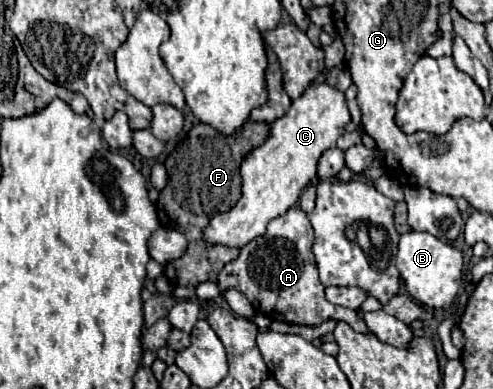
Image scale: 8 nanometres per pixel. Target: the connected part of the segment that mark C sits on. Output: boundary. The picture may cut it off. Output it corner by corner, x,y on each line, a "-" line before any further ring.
327,82
311,84
301,98
293,100
289,112
271,124
269,140
245,158
241,164
243,196
235,208
211,218
203,232
205,240
209,244
241,248
253,238
263,236
267,224
285,214
299,200
303,188
317,176
321,154
337,146
337,138
345,132
349,122
351,114
347,110
345,94

